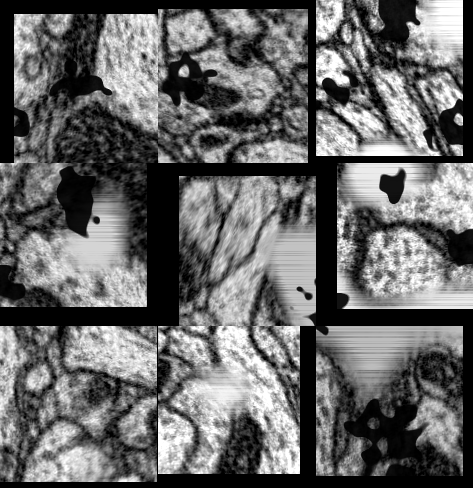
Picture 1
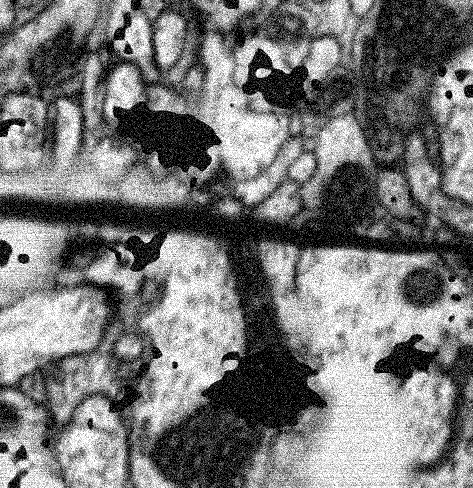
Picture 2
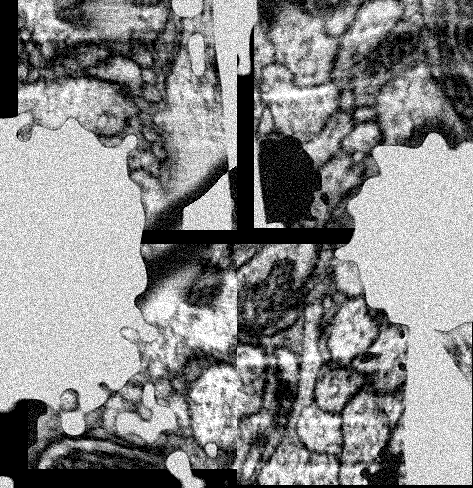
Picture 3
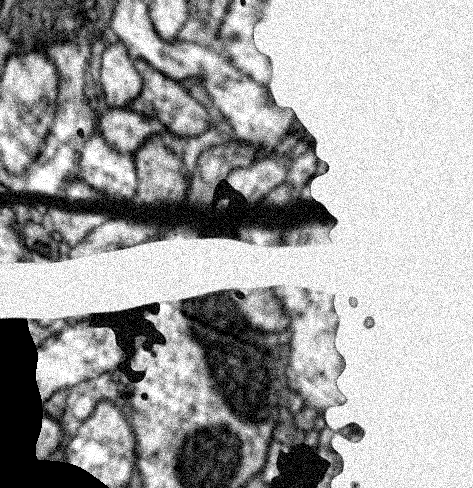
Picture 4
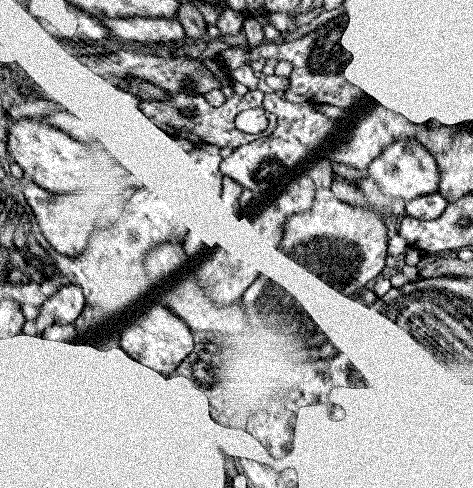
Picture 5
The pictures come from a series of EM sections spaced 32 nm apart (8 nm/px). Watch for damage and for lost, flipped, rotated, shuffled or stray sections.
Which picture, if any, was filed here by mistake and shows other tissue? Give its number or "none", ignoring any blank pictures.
5

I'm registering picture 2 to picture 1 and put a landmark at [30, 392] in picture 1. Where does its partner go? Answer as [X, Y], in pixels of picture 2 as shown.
[133, 360]

